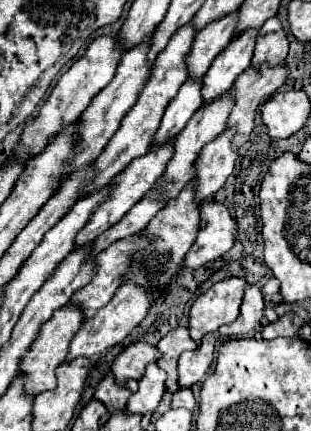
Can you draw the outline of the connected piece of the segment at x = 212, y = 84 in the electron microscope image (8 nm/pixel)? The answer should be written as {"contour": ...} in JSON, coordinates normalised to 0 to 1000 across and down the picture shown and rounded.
{"contour":[[[794,67],[743,90],[743,100],[691,132],[653,183],[653,239],[678,239],[698,220],[743,206],[743,193],[807,151],[833,67]]]}

